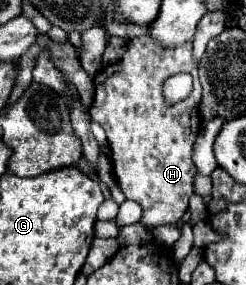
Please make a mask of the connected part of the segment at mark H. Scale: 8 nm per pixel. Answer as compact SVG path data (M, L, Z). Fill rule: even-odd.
M135 37L129 41L123 59L105 65L95 75L93 83L95 97L89 115L107 133L117 185L127 199L141 205L141 225L145 229L177 225L193 193L197 169L191 161L191 151L201 133L201 85L193 45L181 45L181 49L153 49L145 37ZM175 73L189 73L193 77L193 91L183 103L171 107L163 99L161 85Z

